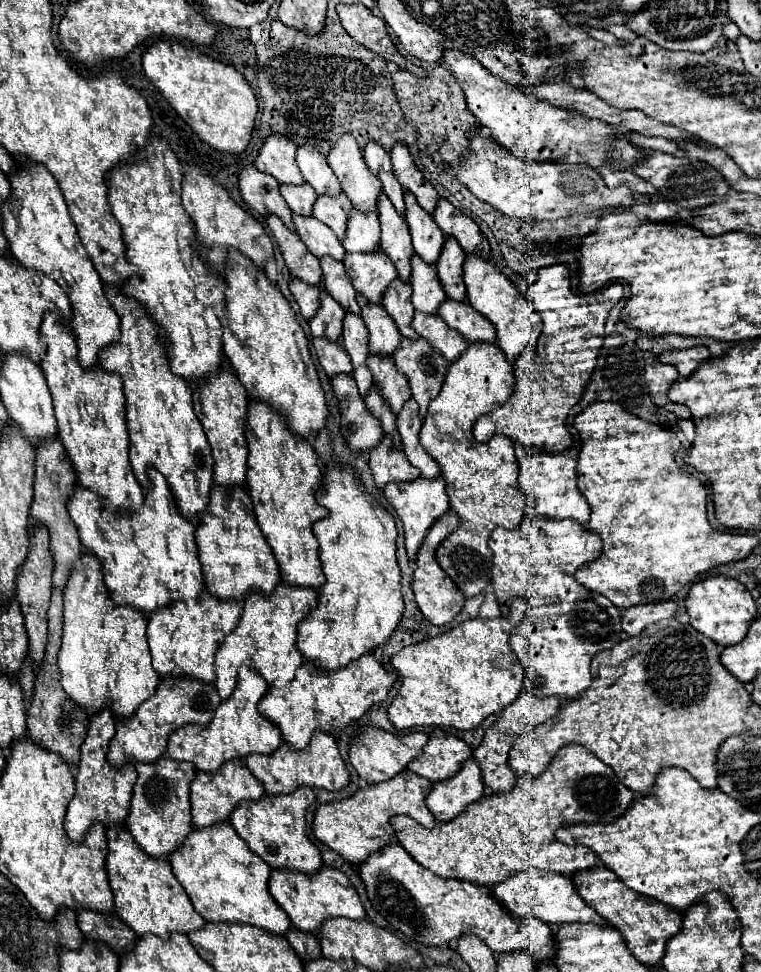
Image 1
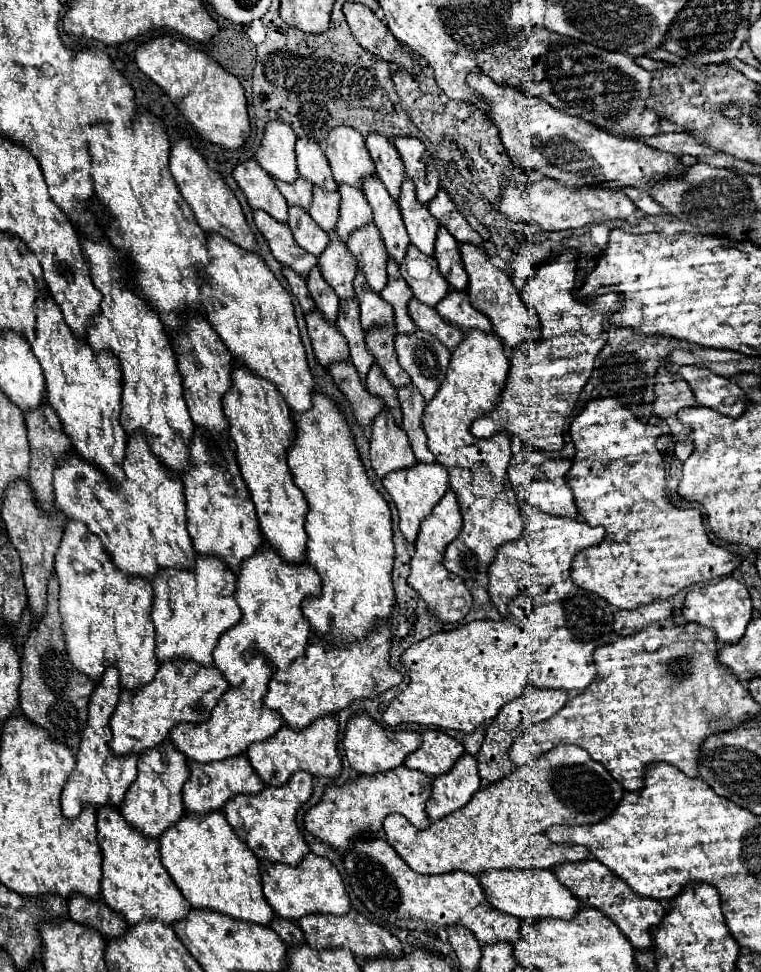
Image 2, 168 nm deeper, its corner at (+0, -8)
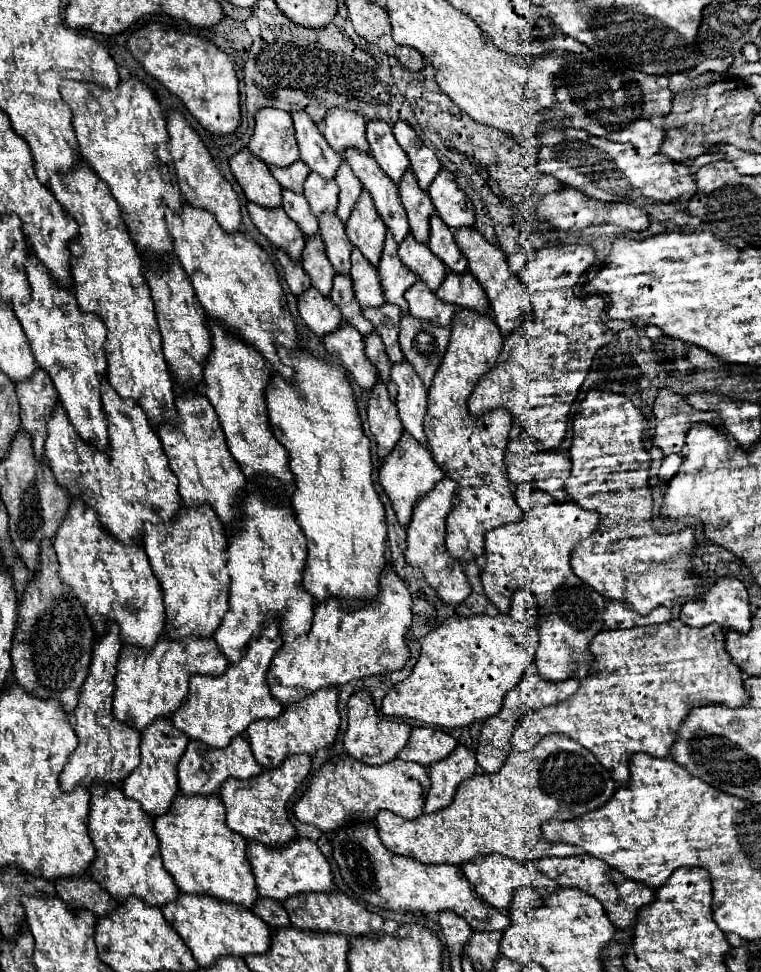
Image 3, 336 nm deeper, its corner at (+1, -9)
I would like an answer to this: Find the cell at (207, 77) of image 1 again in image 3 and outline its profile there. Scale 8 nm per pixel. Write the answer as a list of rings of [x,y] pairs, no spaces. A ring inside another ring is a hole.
[[[148,24],[132,32],[128,40],[132,56],[166,90],[182,100],[190,114],[212,134],[228,136],[240,126],[240,90],[230,56],[218,50],[210,40],[180,30],[166,30],[160,24]]]

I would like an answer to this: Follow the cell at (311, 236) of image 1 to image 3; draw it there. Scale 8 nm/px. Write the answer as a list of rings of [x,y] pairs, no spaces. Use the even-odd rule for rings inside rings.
[[[284,190],[282,208],[288,214],[288,218],[298,224],[298,228],[306,238],[312,238],[318,234],[318,220],[312,218],[312,212],[308,210],[308,202],[302,194],[292,194],[290,190]]]

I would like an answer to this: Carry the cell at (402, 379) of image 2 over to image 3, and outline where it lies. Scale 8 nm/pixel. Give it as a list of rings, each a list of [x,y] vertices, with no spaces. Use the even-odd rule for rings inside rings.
[[[384,304],[380,308],[368,308],[362,310],[364,318],[368,318],[374,326],[374,332],[382,338],[386,354],[390,358],[390,362],[402,362],[402,350],[398,346],[398,330],[400,330],[400,308],[392,306],[392,304]]]

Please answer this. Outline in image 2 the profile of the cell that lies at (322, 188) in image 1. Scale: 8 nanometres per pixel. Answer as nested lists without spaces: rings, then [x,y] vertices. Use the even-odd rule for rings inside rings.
[[[299,137],[295,153],[297,153],[297,171],[301,177],[309,179],[311,183],[327,191],[337,191],[337,183],[329,173],[329,163],[325,161],[325,153],[321,151],[319,143],[309,141],[307,137]]]

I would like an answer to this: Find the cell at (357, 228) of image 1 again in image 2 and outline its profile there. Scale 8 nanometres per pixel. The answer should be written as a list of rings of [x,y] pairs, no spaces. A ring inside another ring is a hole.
[[[339,185],[337,191],[341,193],[337,233],[339,233],[341,241],[347,241],[351,231],[367,225],[373,219],[373,213],[371,213],[371,207],[369,207],[367,199],[363,197],[361,189],[353,189],[351,185]]]

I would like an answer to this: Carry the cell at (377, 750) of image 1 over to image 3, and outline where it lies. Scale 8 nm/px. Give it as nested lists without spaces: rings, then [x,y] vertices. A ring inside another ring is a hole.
[[[360,690],[350,696],[350,700],[348,700],[348,730],[344,734],[344,748],[346,748],[348,756],[352,756],[364,764],[370,764],[370,766],[388,764],[408,744],[410,732],[412,732],[412,726],[406,722],[394,722],[394,720],[386,720],[386,718],[378,720],[378,714],[374,712],[374,702],[368,692]]]

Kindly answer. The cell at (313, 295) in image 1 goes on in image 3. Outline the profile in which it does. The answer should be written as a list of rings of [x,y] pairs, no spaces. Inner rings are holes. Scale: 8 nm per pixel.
[[[278,250],[278,252],[276,252],[276,258],[278,258],[278,262],[280,262],[282,268],[284,268],[286,284],[290,286],[290,290],[292,290],[294,296],[300,296],[304,290],[310,288],[310,278],[304,274],[300,262],[292,262],[292,260],[288,258],[288,254],[284,254],[284,250]]]

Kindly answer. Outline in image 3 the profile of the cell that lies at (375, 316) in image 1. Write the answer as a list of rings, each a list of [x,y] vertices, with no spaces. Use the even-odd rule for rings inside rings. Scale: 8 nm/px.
[[[352,250],[352,270],[350,270],[354,294],[362,308],[376,308],[384,304],[380,276],[376,268],[362,258],[360,250]]]

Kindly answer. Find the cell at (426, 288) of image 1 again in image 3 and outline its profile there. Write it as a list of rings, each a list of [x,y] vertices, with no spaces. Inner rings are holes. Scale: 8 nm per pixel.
[[[412,234],[404,238],[404,242],[398,248],[398,254],[400,254],[400,262],[408,270],[412,270],[418,276],[418,280],[422,280],[432,292],[436,292],[438,286],[444,282],[446,278],[444,262],[436,258],[426,244],[416,242]]]

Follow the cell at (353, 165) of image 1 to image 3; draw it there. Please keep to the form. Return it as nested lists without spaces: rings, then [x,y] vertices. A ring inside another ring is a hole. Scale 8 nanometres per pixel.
[[[332,108],[324,120],[324,138],[328,140],[330,148],[344,154],[350,148],[356,148],[368,154],[368,140],[364,132],[366,120],[350,112],[346,108]]]

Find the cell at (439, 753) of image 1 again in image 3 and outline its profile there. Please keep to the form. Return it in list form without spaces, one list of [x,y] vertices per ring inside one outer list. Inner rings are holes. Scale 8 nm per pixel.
[[[420,726],[412,730],[410,742],[404,750],[400,750],[398,758],[430,766],[438,760],[444,760],[456,746],[458,742],[450,734],[432,726]]]

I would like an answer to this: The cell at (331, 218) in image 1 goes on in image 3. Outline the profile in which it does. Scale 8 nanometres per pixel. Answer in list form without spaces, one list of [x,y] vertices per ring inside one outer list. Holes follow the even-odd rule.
[[[310,174],[304,182],[304,196],[310,204],[312,214],[318,218],[324,212],[336,212],[338,208],[338,186],[318,174]]]

